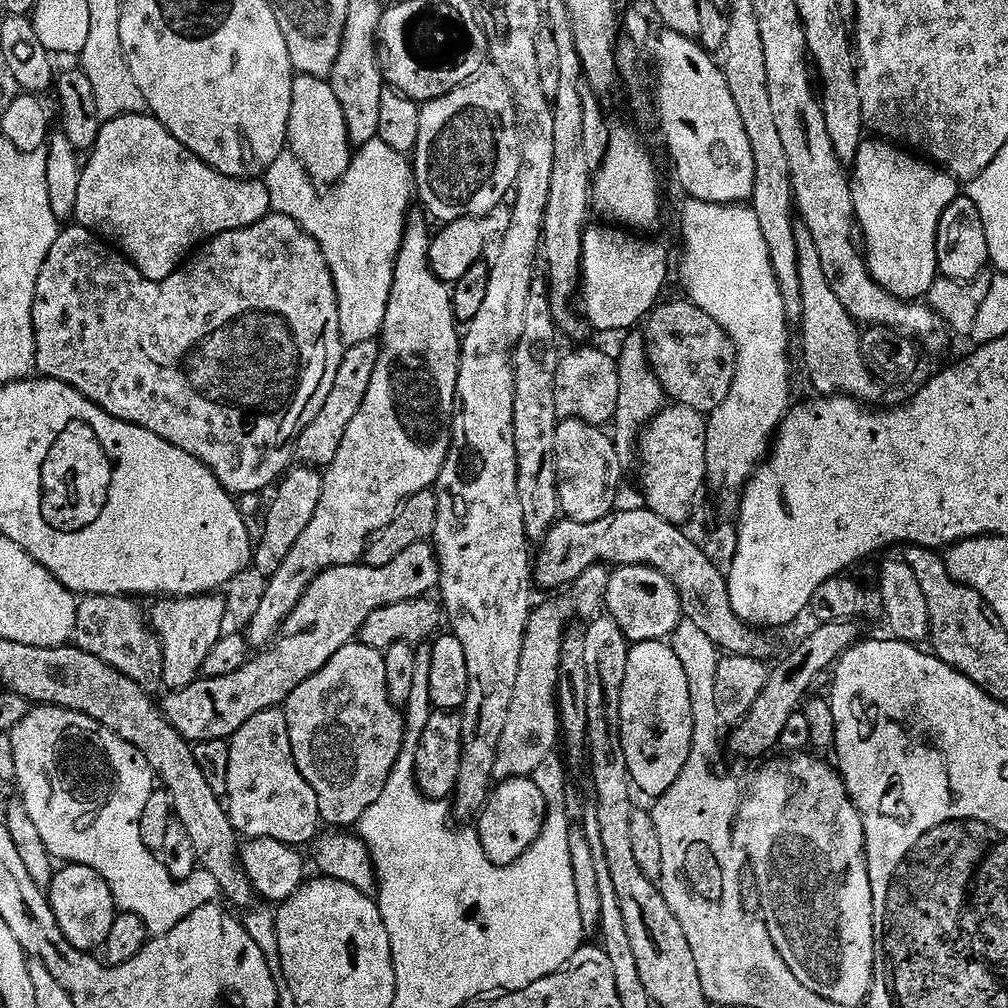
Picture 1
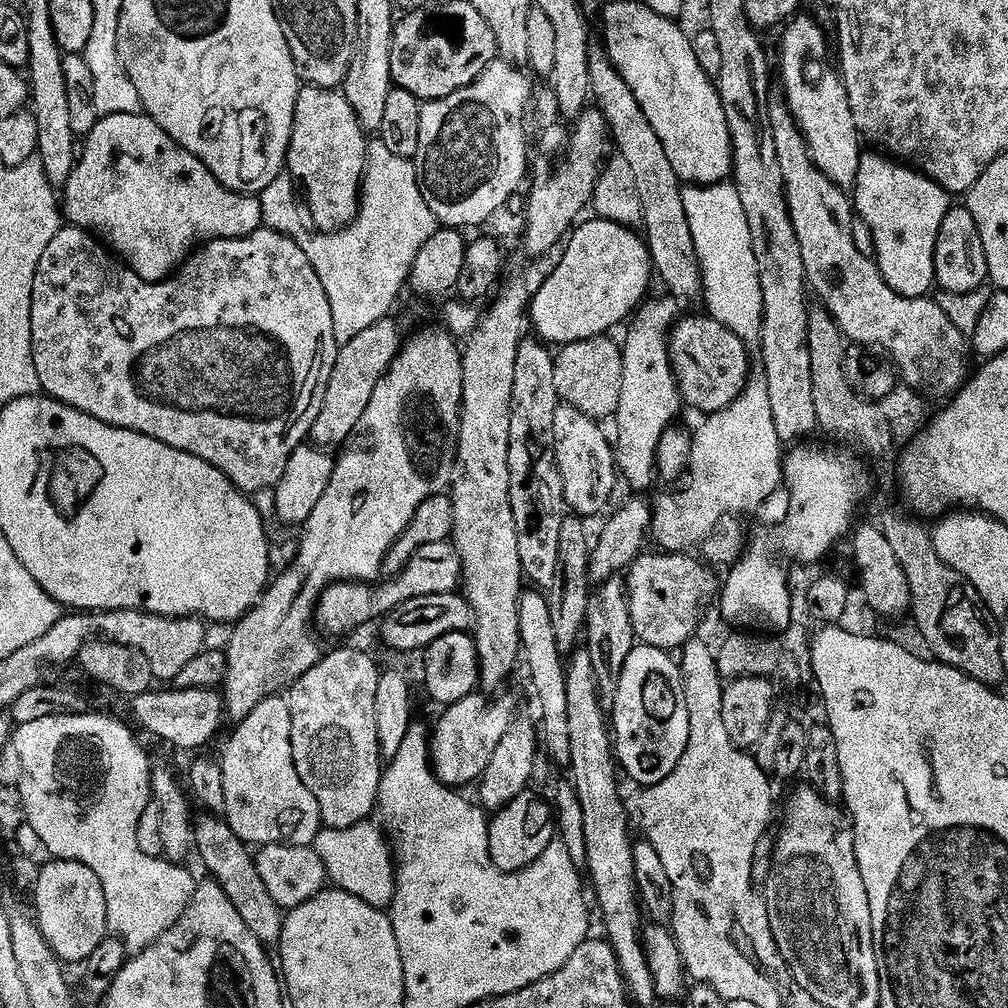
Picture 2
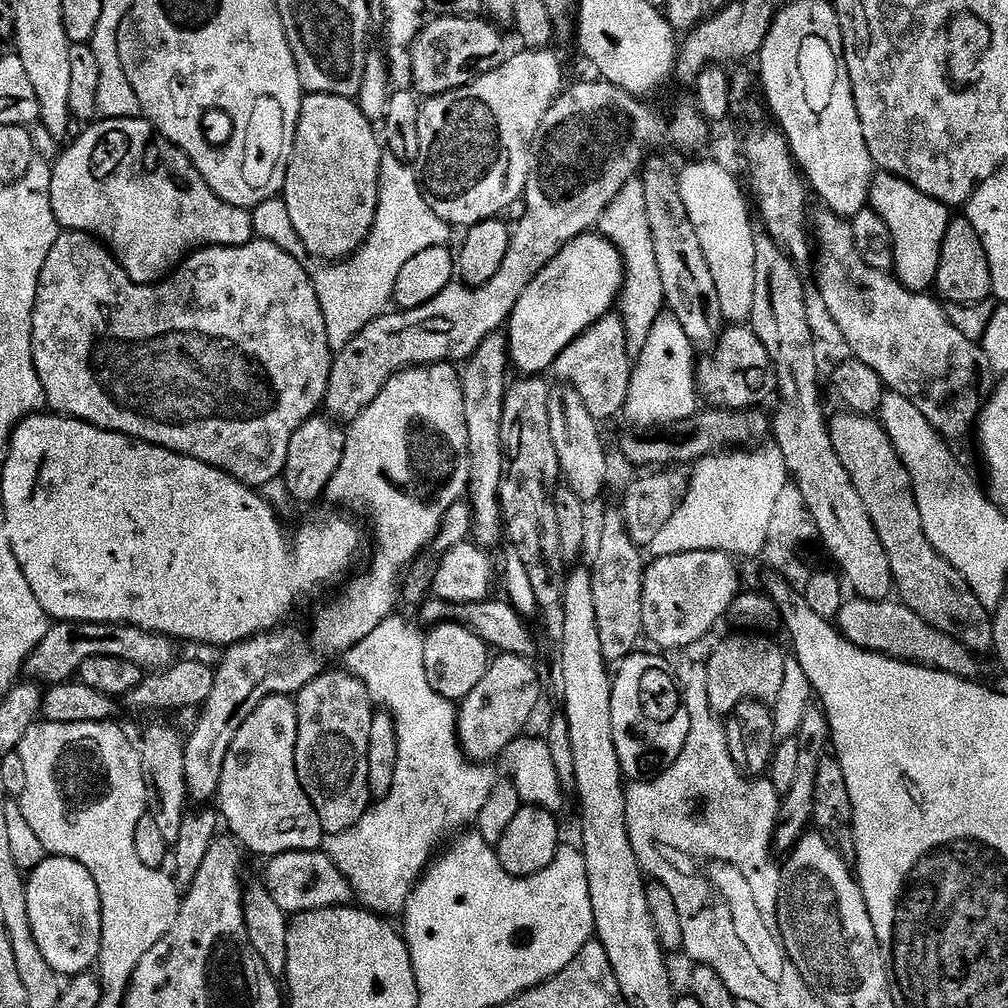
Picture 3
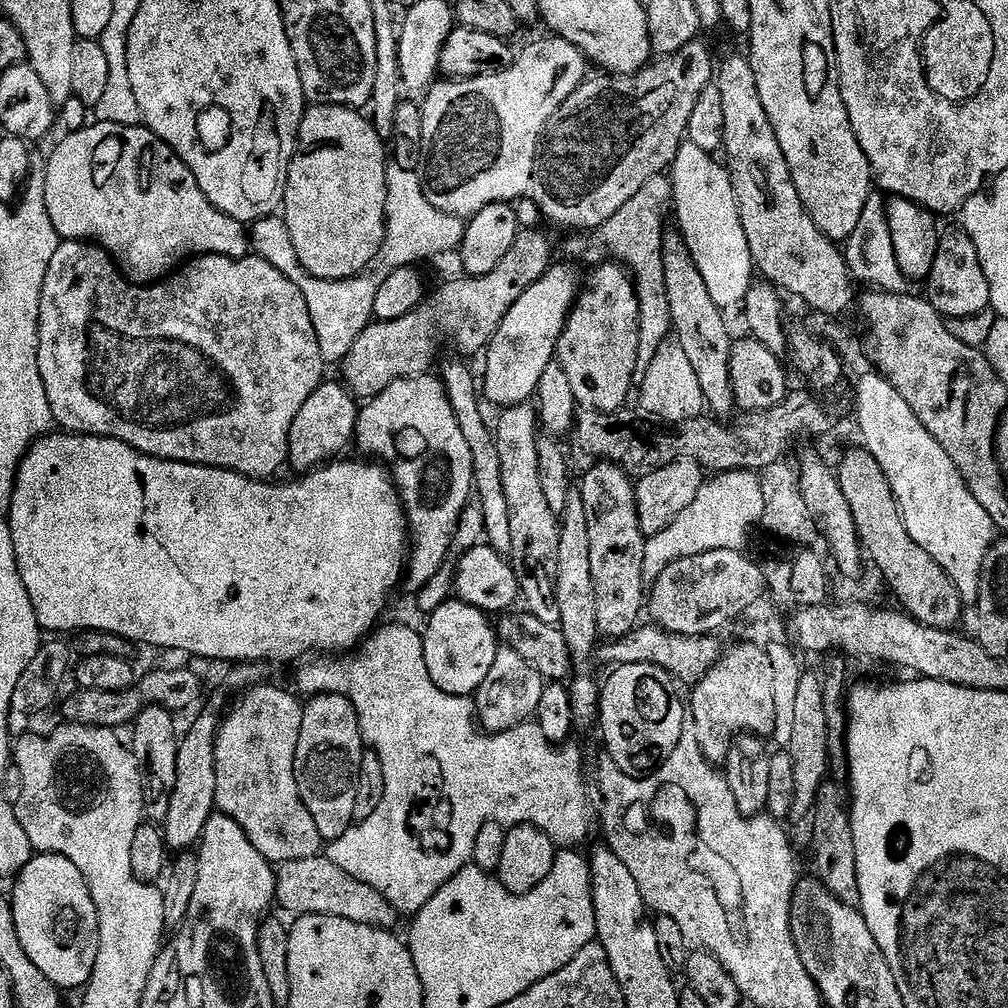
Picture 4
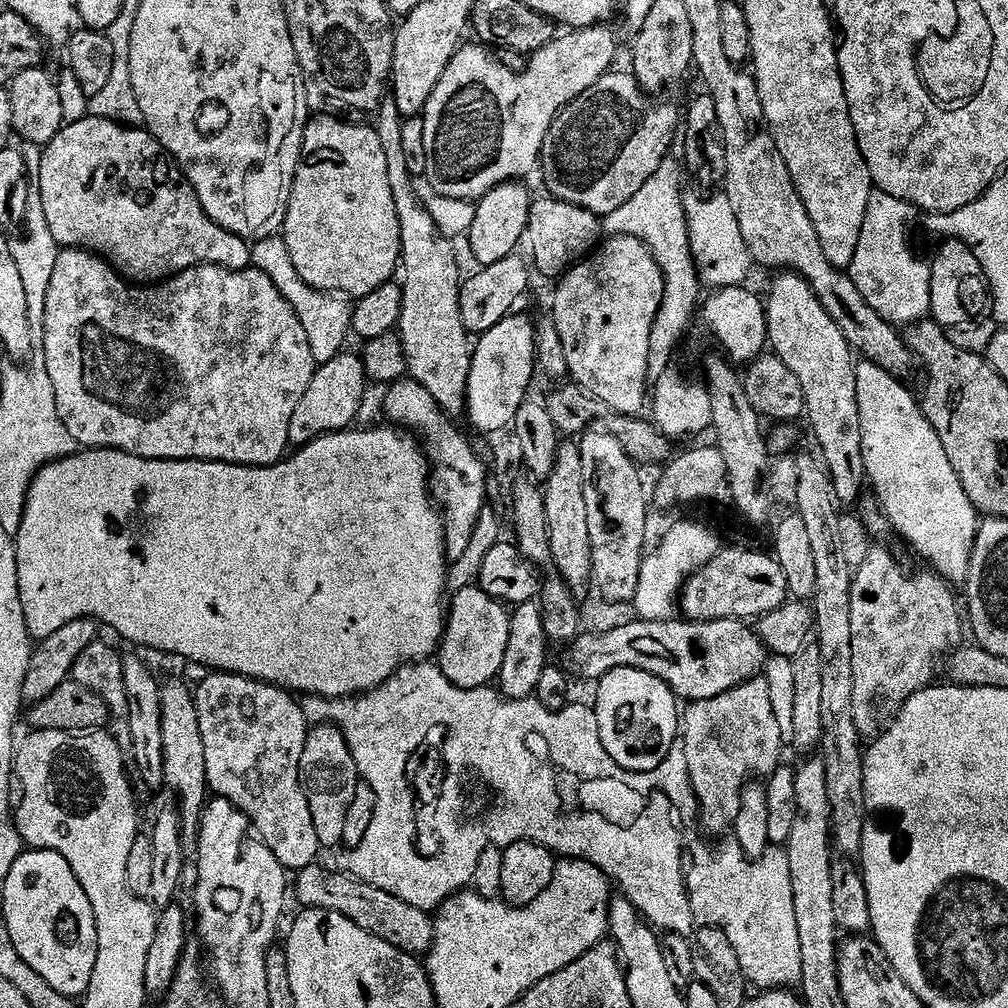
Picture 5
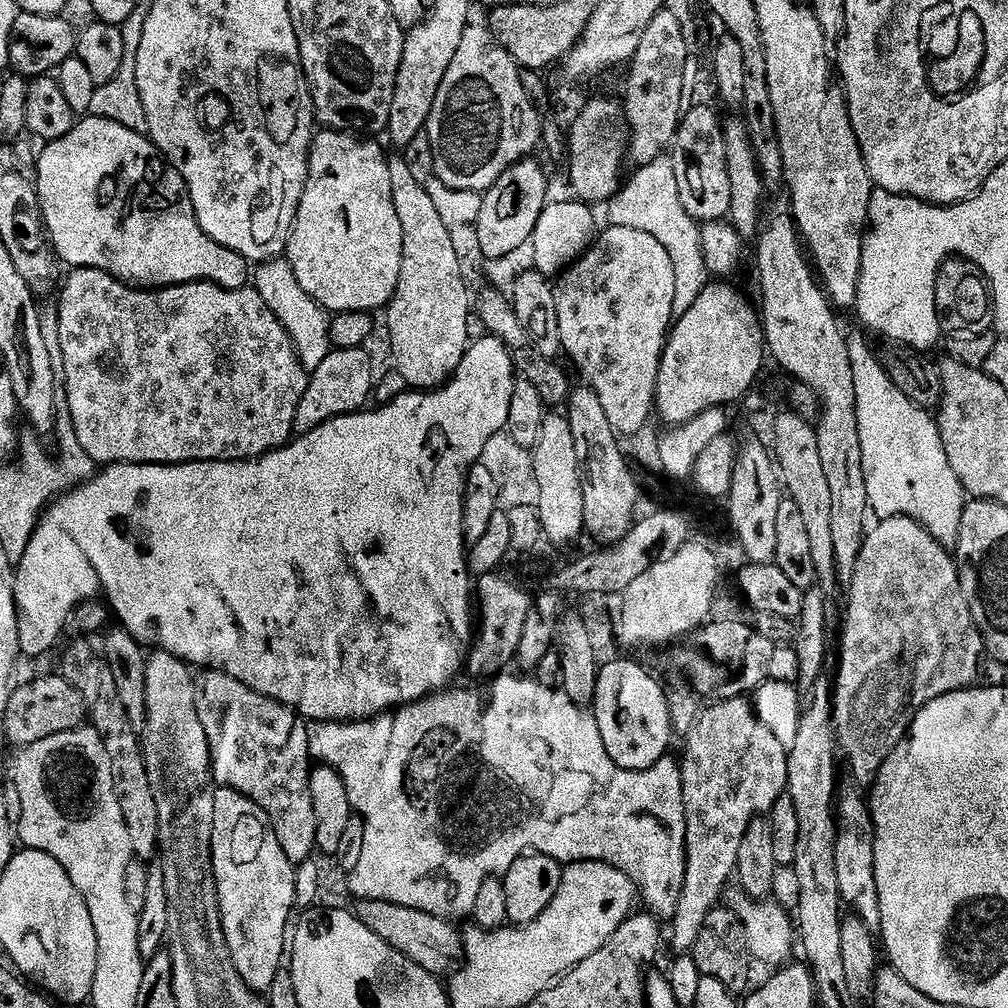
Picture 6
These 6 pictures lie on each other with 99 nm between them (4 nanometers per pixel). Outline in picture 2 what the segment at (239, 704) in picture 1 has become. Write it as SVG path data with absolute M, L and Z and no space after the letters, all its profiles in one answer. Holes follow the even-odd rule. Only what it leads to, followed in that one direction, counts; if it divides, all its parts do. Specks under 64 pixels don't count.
M448 540L430 542L430 546L422 546L422 550L418 550L418 554L410 558L402 574L385 579L383 582L331 584L320 595L320 600L316 604L315 627L328 636L344 636L347 632L370 623L371 620L383 621L384 617L414 598L456 592L461 587L463 575L462 562L458 558L455 546ZM176 688L172 692L159 692L153 690L146 694L138 694L127 701L132 716L152 736L181 748L184 752L192 752L195 748L204 748L220 732L220 727L226 724L226 713L224 711L224 697L219 691L207 688L206 690L182 690Z

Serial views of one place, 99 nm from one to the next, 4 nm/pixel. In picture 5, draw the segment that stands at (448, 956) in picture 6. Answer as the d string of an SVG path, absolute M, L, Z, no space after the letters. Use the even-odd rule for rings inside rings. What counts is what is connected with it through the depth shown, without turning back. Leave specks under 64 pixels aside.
M321 866L301 868L294 876L294 896L301 900L304 908L321 908L342 914L350 918L362 930L374 934L374 938L382 938L382 942L390 942L403 952L409 952L417 958L427 953L432 943L433 917L429 913L418 910L418 906L410 906L410 902L402 902L394 898L394 894L386 894L386 890L378 890L378 886L370 886L366 882L349 876L343 871L327 872Z

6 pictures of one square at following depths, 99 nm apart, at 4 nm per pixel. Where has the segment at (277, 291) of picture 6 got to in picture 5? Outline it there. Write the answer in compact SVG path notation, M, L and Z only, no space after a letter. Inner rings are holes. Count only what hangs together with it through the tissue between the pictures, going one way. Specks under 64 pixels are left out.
M279 235L255 241L251 250L251 267L265 272L270 282L274 282L274 286L282 294L282 298L286 298L286 302L294 308L294 314L298 314L298 322L302 322L302 330L306 330L306 338L310 338L310 351L314 353L317 365L330 362L330 358L341 355L345 351L344 343L350 340L352 330L352 308L349 301L336 294L320 292L302 282L298 270L294 270L290 250Z

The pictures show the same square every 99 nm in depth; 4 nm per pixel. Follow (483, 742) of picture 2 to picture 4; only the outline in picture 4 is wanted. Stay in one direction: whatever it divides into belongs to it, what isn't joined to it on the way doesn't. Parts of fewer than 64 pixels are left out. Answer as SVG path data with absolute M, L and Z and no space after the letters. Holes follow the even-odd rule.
M501 646L494 658L494 666L490 666L490 674L486 674L486 682L474 693L477 717L489 732L505 732L519 724L527 724L533 719L538 710L538 701L542 699L542 690L546 681L538 669L514 648Z

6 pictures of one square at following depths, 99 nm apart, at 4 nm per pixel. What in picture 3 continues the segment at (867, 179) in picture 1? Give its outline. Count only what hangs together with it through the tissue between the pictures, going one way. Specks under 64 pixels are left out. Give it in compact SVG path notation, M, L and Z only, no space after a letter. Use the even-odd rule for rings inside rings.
M877 171L868 188L870 208L882 218L892 239L894 275L903 288L927 293L935 285L942 242L946 238L950 219L949 205L922 194L910 182L889 172ZM929 288L929 289L928 289Z

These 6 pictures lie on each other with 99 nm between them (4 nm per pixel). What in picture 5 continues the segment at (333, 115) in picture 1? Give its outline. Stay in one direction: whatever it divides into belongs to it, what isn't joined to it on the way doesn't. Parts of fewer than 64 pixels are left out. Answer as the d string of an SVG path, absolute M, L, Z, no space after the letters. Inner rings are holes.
M316 114L304 127L304 145L300 155L282 229L294 270L298 270L302 282L320 292L359 298L378 290L378 286L395 277L392 276L395 272L397 275L402 260L396 193L390 190L388 159L382 150L382 138L378 138L375 127L367 123Z

